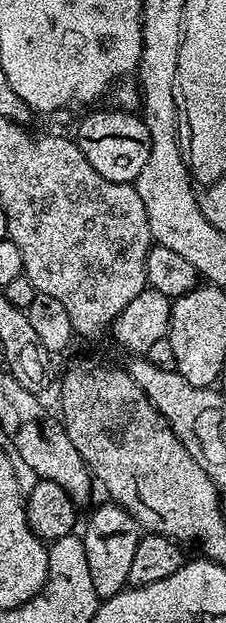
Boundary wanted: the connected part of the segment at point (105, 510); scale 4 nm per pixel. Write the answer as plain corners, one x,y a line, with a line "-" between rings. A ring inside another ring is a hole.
104,502
89,516
86,532
83,532
87,567
91,569
91,583
95,586
95,594
101,600
109,600
119,594
129,584
131,562
135,558
135,546
140,542
143,529
140,524
127,514
119,505

